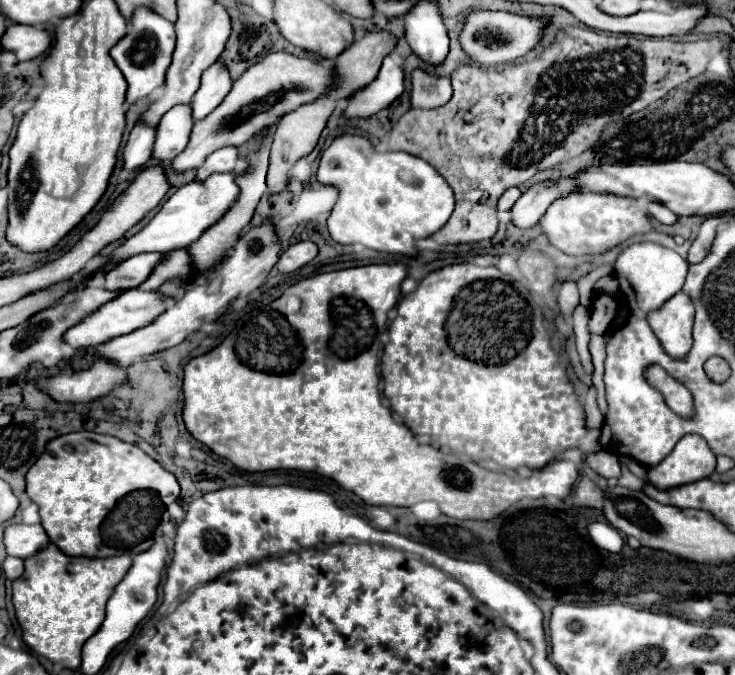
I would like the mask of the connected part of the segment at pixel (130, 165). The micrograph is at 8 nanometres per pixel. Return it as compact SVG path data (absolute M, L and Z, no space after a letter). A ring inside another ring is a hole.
M138 121L124 147L124 167L136 171L142 165L146 165L146 161L152 157L154 141L156 141L156 125Z

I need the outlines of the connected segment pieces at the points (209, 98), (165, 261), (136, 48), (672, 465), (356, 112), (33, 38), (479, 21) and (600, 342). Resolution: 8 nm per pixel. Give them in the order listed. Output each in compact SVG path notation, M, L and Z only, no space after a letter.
M218 59L214 65L210 65L204 71L200 89L196 91L196 95L192 99L194 119L204 119L206 115L210 115L224 101L224 97L230 93L230 89L232 89L230 71L228 71L226 63L222 59Z
M172 249L168 253L164 253L162 261L156 263L150 277L142 283L142 289L144 291L156 291L166 281L172 281L172 279L178 279L182 285L186 285L186 289L200 283L200 277L192 265L188 249Z
M136 7L136 11L128 21L128 33L110 51L112 59L116 61L116 65L120 67L120 71L128 81L128 93L126 93L128 103L136 103L138 99L148 97L154 89L158 89L164 83L174 47L176 47L174 23L164 19L150 7Z
M686 435L662 463L648 469L646 481L656 489L680 487L710 477L714 467L716 455L706 441L700 435Z
M388 55L374 83L366 85L360 93L348 99L346 117L370 117L388 107L404 91L404 67L396 65Z
M12 25L2 37L2 47L14 51L20 61L36 59L52 47L52 33L30 25Z
M476 11L468 15L466 27L460 33L460 43L462 43L462 49L470 55L472 63L480 63L486 67L500 65L528 53L540 41L540 33L546 23L548 19L520 17L520 15L510 15L502 11Z
M592 335L590 339L590 353L592 353L592 363L594 363L594 375L592 383L598 389L598 407L606 415L606 399L604 399L604 383L602 383L602 363L604 363L604 347L606 339L602 335Z

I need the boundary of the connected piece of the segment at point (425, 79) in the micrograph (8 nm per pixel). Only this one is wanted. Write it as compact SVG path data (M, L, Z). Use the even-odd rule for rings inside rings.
M416 69L412 73L412 107L442 107L452 97L450 77L438 77L424 69Z

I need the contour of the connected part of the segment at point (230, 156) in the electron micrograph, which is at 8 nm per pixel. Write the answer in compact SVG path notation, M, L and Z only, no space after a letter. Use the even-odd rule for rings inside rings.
M222 147L218 151L214 151L212 155L208 155L208 159L204 161L204 165L198 169L198 181L204 181L208 175L216 173L228 173L234 171L240 159L240 151L238 147Z

